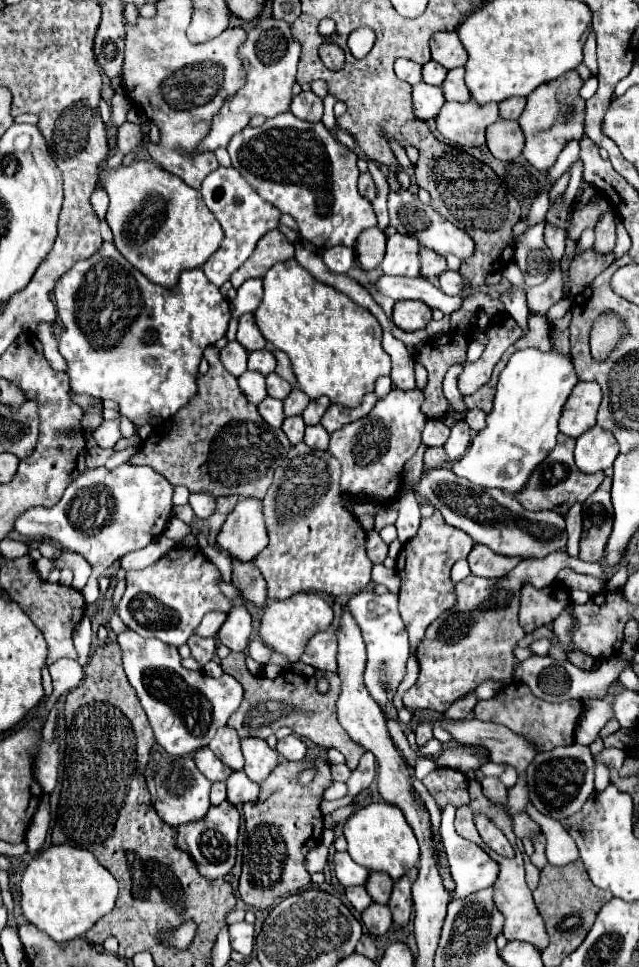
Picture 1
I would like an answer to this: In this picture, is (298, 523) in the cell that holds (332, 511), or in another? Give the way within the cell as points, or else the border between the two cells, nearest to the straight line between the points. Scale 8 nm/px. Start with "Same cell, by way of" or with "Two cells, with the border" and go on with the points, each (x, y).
Same cell, by way of (315, 515)

